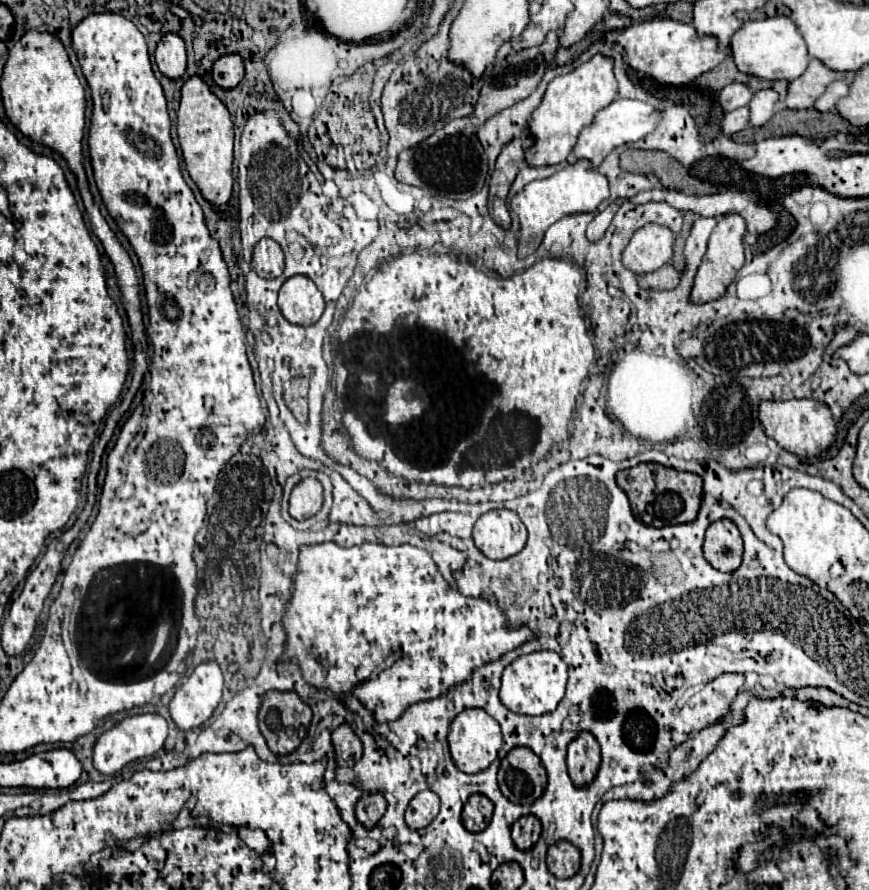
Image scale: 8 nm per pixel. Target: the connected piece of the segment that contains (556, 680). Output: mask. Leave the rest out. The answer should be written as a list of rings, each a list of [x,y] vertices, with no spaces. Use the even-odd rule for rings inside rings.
[[[540,650],[532,654],[518,656],[510,666],[504,668],[502,676],[502,704],[518,714],[540,716],[556,710],[558,702],[564,698],[564,688],[568,682],[568,666],[552,650]]]

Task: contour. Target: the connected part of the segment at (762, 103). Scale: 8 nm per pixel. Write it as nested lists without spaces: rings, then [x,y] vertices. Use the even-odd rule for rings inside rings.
[[[772,88],[756,92],[752,102],[748,104],[750,106],[750,124],[752,126],[766,124],[772,118],[772,114],[774,114],[774,106],[776,106],[778,98],[780,98],[778,92],[774,92]]]

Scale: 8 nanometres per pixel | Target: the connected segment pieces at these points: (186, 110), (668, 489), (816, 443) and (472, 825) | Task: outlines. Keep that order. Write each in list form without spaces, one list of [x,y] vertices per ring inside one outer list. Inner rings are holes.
[[[190,76],[182,86],[182,98],[176,120],[182,156],[192,180],[198,184],[208,202],[212,202],[216,208],[226,208],[232,196],[232,144],[234,144],[234,122],[230,120],[228,108],[200,76]]]
[[[644,462],[634,468],[618,472],[616,482],[628,494],[634,514],[644,516],[644,524],[648,526],[660,528],[670,524],[684,524],[696,520],[698,516],[702,500],[702,478],[698,474],[666,468],[654,462]]]
[[[764,400],[760,404],[760,422],[764,424],[766,436],[774,438],[784,450],[798,454],[800,458],[814,458],[826,450],[836,436],[836,422],[830,408],[818,400]]]
[[[472,794],[462,810],[462,824],[470,832],[480,832],[490,824],[492,818],[492,802],[484,794]]]

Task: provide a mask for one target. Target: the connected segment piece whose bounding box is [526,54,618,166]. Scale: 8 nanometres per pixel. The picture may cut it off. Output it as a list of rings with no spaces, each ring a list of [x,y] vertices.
[[[596,54],[576,70],[556,76],[544,94],[542,104],[534,110],[530,118],[530,134],[534,136],[534,146],[526,150],[526,162],[530,166],[546,166],[560,164],[572,152],[578,134],[584,126],[588,126],[594,114],[606,108],[618,94],[618,82],[614,78],[614,60],[602,54]]]

